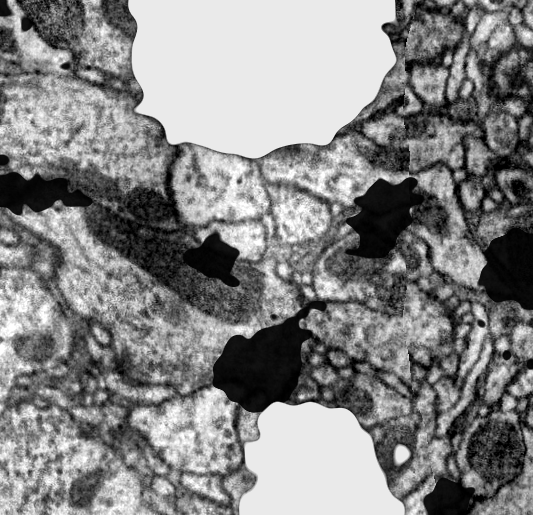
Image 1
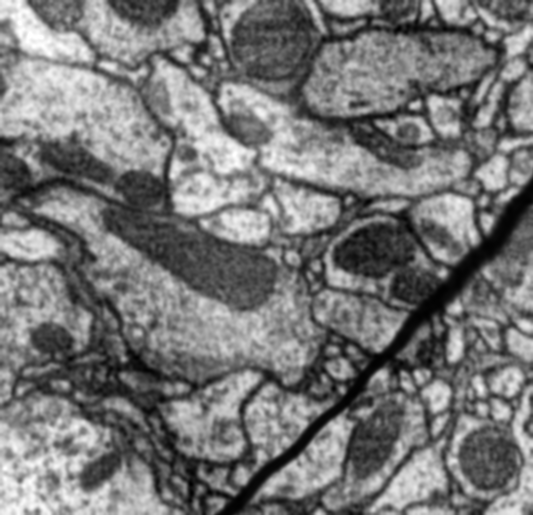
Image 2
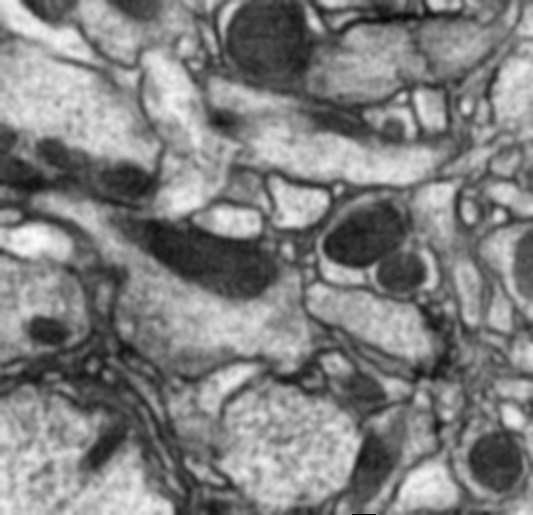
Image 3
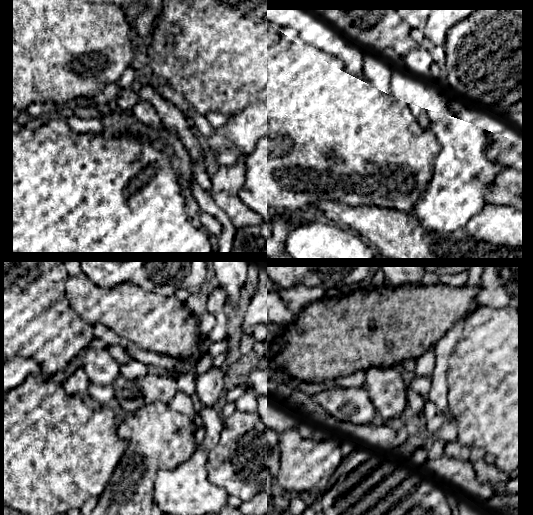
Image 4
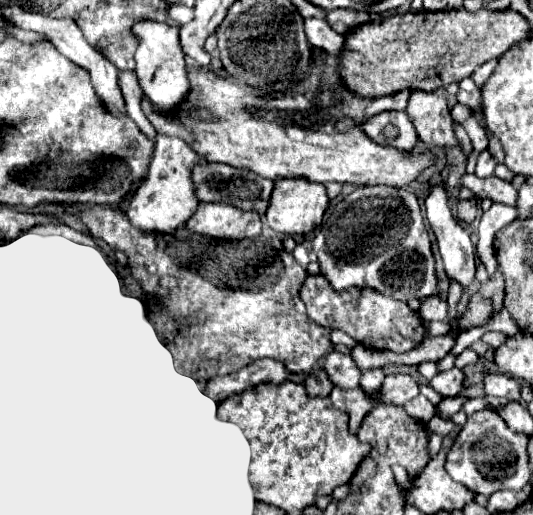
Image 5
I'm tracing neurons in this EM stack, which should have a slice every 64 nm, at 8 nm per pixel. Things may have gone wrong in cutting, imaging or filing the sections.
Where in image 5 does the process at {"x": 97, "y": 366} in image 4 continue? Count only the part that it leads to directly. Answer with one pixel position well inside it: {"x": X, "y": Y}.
{"x": 344, "y": 373}

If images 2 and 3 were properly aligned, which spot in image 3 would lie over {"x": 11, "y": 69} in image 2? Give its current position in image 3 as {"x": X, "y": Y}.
{"x": 7, "y": 66}

